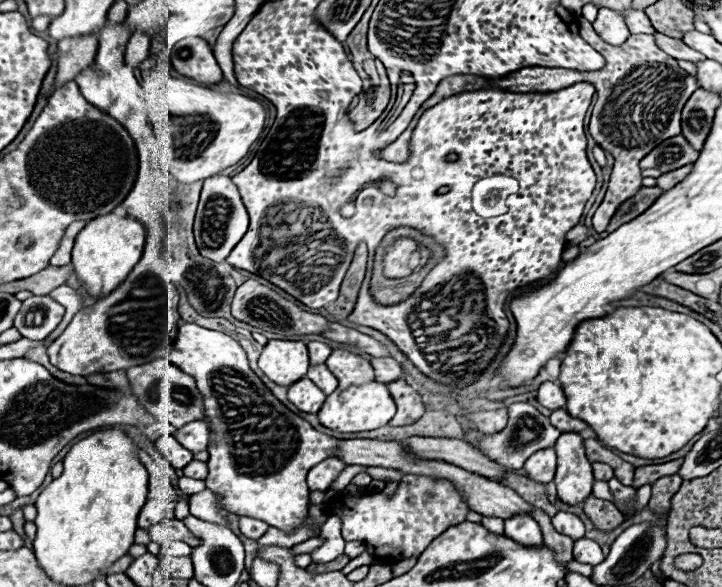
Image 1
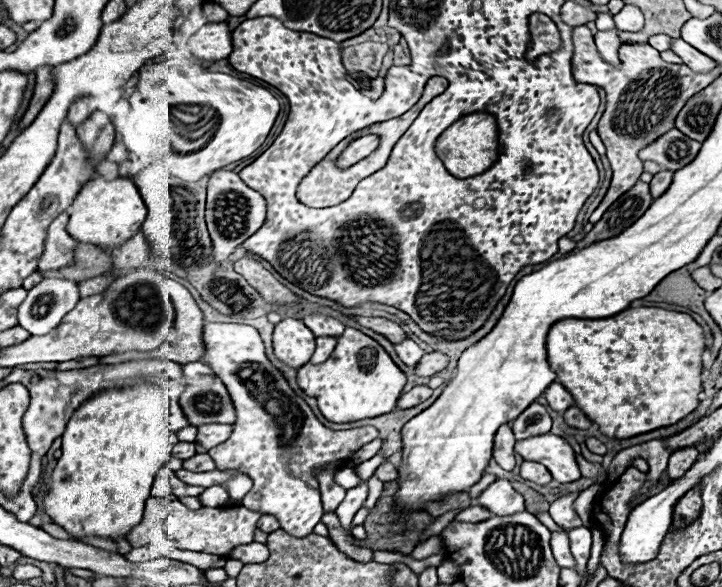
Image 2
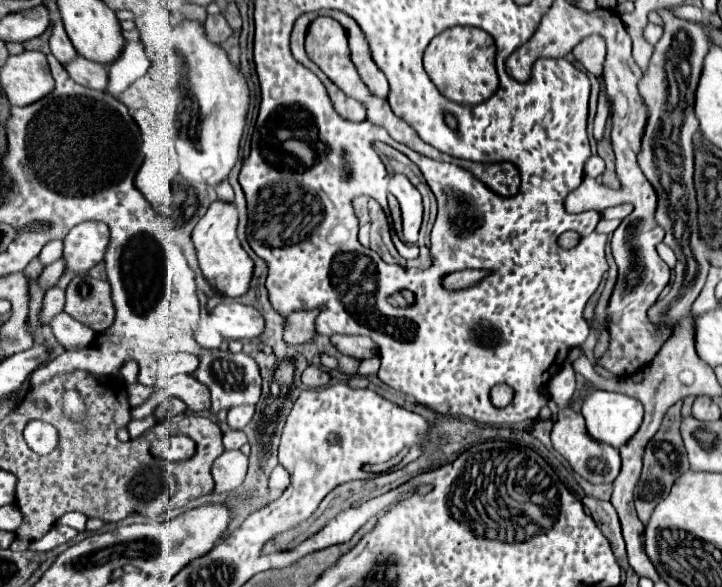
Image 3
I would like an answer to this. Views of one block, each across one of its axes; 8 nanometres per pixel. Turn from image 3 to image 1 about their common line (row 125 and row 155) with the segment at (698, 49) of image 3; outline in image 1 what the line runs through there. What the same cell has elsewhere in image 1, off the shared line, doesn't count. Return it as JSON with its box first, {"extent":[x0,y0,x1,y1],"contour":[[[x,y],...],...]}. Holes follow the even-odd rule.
{"extent":[640,136,698,174],"contour":[[[674,136],[658,144],[650,154],[640,160],[640,168],[658,168],[662,174],[668,170],[676,170],[680,166],[692,164],[698,158],[698,150],[694,150],[684,136]]]}

